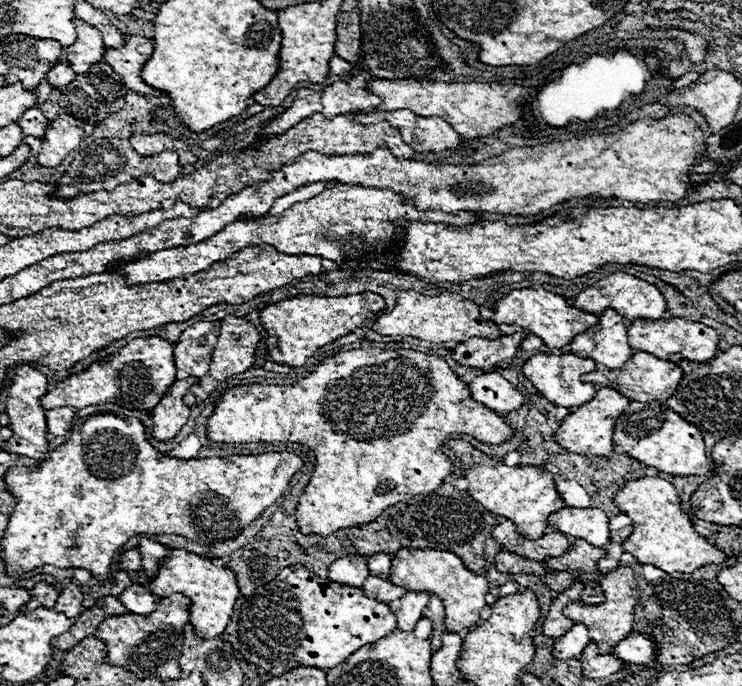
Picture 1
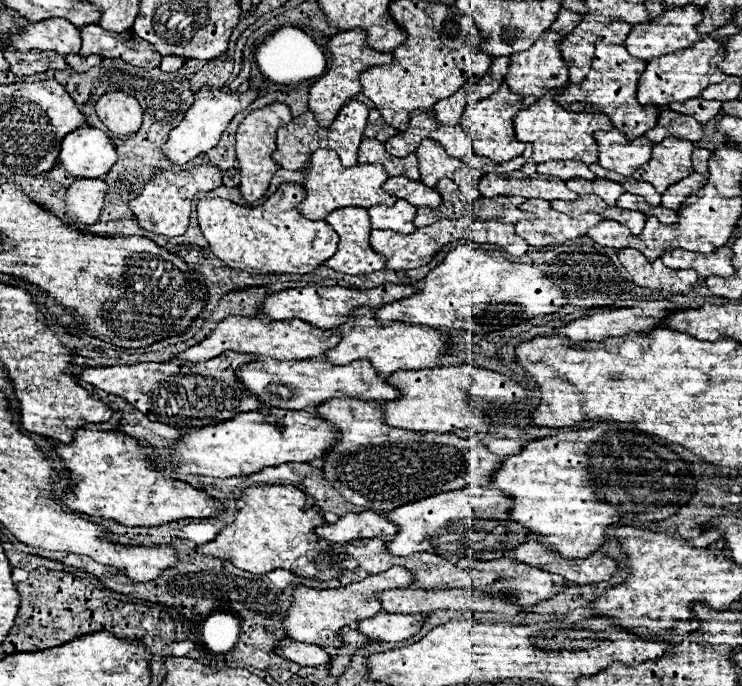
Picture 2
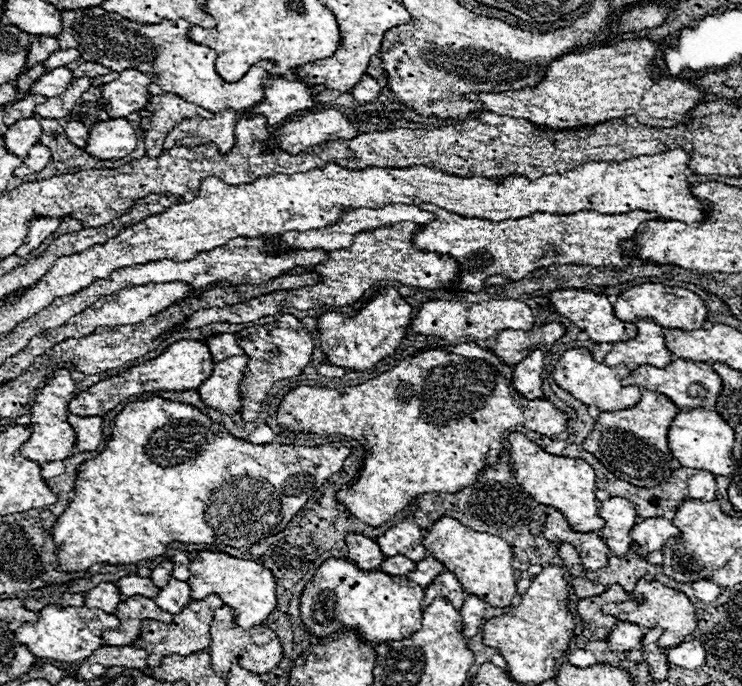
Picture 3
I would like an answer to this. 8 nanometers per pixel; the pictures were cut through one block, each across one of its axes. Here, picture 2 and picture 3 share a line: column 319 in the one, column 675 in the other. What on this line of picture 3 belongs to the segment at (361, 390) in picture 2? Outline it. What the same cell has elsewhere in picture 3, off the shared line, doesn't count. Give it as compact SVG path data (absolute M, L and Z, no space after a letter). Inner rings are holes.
M676 358L674 362L670 362L666 368L656 368L656 366L638 366L630 372L628 378L622 380L624 386L644 386L646 390L658 392L668 396L676 408L680 410L692 410L692 408L706 408L706 406L714 406L716 404L716 396L720 394L720 378L716 376L716 372L712 370L710 364L704 362L690 362L690 360L680 360Z

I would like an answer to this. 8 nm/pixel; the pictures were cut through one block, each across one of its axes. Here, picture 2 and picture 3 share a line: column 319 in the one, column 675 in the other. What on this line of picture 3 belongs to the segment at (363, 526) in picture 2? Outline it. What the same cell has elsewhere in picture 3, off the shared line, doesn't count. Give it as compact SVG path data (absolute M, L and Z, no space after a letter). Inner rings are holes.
M644 518L642 522L638 522L632 532L630 538L634 544L640 546L637 554L646 556L648 552L660 550L664 546L664 542L672 536L678 534L678 528L664 518Z

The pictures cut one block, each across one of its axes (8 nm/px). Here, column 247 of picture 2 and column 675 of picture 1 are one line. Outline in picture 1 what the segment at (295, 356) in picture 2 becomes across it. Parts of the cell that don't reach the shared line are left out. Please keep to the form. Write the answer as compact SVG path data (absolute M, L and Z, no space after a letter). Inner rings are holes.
M660 318L660 320L632 320L628 326L628 344L634 350L642 350L648 354L654 354L656 358L668 360L670 354L682 354L686 360L692 362L708 362L716 356L716 346L718 346L718 332L698 324L698 322L688 322L684 318Z

